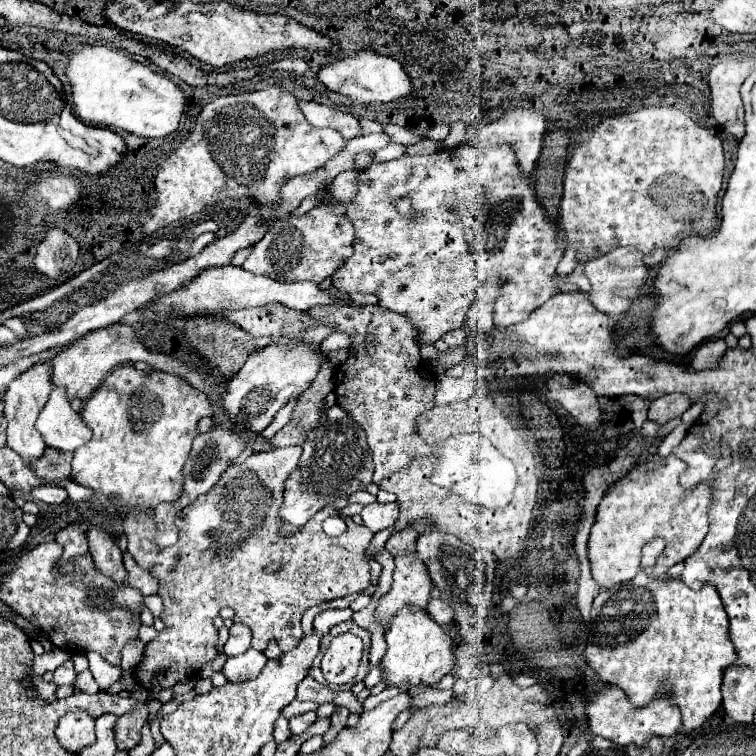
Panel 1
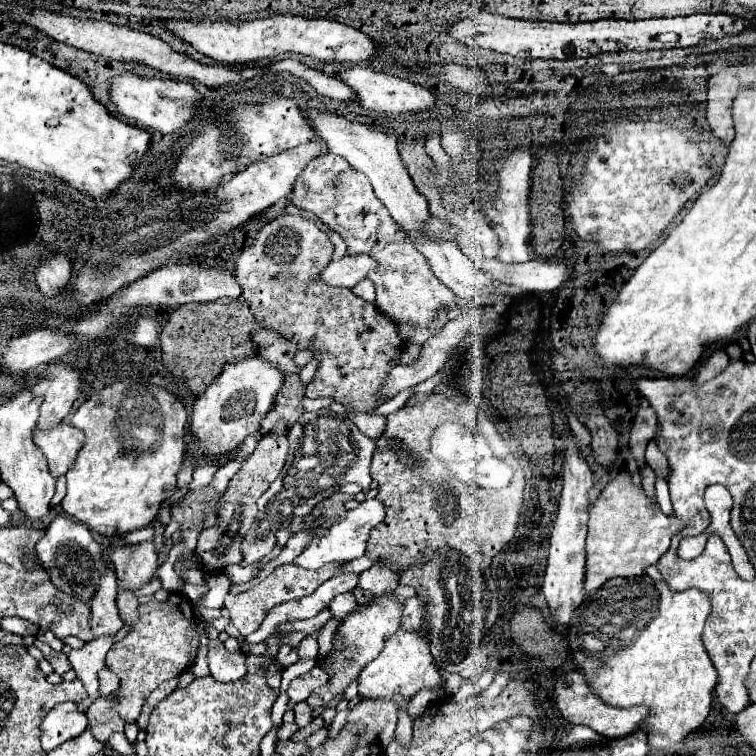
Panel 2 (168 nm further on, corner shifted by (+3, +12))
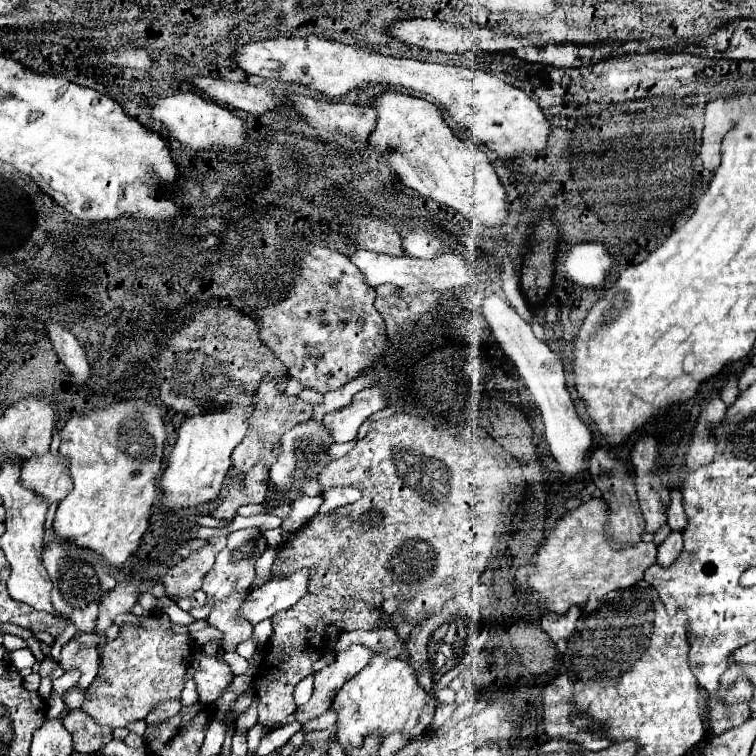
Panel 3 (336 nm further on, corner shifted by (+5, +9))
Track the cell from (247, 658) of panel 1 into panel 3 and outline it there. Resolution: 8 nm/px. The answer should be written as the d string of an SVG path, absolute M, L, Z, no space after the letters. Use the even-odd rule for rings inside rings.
M195 649L195 659L199 663L199 669L195 673L199 701L211 705L225 693L225 689L233 681L233 673L221 657L205 655L201 649Z

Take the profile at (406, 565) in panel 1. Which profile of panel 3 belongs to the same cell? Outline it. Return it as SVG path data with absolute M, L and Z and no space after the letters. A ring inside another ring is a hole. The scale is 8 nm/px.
M351 645L349 649L335 653L333 663L313 675L315 677L313 697L307 705L303 705L295 711L295 719L299 723L307 723L307 721L319 717L321 713L325 713L331 707L331 699L335 697L335 693L349 679L353 679L359 669L367 667L367 663L373 659L373 655L375 655L375 651L365 645Z

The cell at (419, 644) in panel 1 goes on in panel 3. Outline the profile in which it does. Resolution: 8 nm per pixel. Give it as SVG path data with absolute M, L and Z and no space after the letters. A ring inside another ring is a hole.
M377 653L371 663L351 681L347 681L333 699L331 707L339 713L339 731L335 739L339 739L345 751L359 747L363 743L363 737L367 737L371 731L379 731L383 737L391 735L393 731L401 731L407 739L417 739L433 721L437 705L439 703L435 695L429 695L427 691L423 691L423 687L419 687L417 671L415 667L411 667L409 659Z

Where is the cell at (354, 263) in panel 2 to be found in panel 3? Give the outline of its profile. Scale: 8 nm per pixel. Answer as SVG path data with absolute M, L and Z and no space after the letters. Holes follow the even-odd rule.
M357 249L351 257L353 257L353 263L359 267L359 271L363 273L369 287L377 287L385 283L391 283L397 287L405 287L409 283L429 283L433 289L451 289L455 285L463 285L463 283L467 285L467 271L469 271L469 281L475 281L475 269L467 263L465 257L457 257L457 255L443 255L433 261L425 261L425 259L409 257L409 255L393 257L385 253Z

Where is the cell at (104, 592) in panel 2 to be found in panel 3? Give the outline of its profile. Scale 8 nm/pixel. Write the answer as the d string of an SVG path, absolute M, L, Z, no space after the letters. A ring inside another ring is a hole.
M69 641L67 645L63 645L59 665L65 671L77 667L81 671L81 679L79 679L77 687L87 689L99 673L99 647L83 645L81 641Z

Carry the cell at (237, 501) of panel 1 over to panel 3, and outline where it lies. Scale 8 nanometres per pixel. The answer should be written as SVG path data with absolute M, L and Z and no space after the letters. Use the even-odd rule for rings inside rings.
M159 615L139 617L141 625L125 623L119 629L119 637L101 649L103 681L95 687L95 681L89 689L89 699L83 705L95 721L115 729L125 727L131 721L147 717L155 703L171 697L179 697L183 689L183 671L187 669L193 653L189 641L187 625L171 623L169 629L161 627Z

